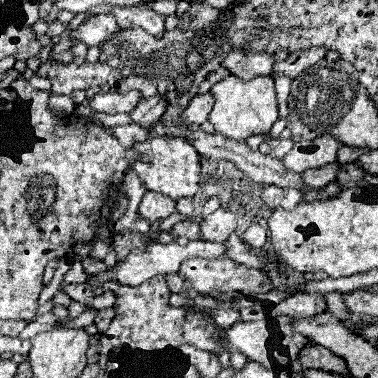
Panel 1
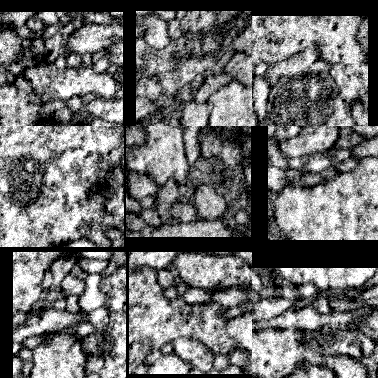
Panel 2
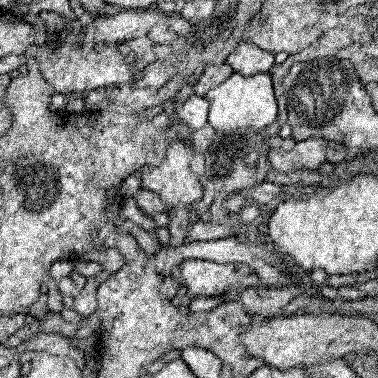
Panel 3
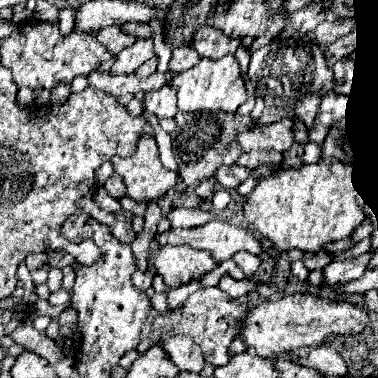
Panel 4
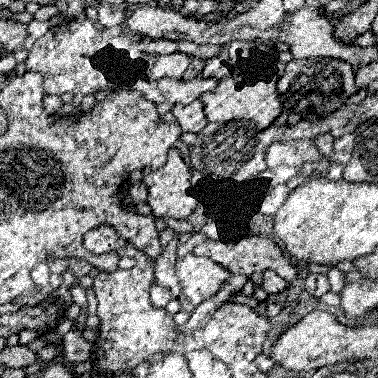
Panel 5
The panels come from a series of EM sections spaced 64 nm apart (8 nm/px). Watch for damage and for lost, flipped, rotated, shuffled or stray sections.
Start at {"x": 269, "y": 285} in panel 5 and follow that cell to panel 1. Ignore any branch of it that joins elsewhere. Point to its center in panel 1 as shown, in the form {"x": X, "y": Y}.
{"x": 236, "y": 249}

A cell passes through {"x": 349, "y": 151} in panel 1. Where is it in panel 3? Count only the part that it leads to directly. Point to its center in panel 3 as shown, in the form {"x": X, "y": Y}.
{"x": 337, "y": 153}

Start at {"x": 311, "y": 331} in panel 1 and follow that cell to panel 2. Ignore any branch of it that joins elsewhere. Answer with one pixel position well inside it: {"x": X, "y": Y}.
{"x": 354, "y": 377}

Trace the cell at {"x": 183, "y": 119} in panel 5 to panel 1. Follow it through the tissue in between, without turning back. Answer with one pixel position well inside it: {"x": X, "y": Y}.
{"x": 200, "y": 107}

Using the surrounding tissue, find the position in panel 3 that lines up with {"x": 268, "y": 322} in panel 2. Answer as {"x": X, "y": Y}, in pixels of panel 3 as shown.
{"x": 278, "y": 310}

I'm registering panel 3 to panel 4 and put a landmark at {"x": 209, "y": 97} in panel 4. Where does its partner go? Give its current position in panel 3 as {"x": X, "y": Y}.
{"x": 240, "y": 111}

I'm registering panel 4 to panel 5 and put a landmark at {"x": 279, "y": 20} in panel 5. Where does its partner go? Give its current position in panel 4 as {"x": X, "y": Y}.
{"x": 244, "y": 4}

